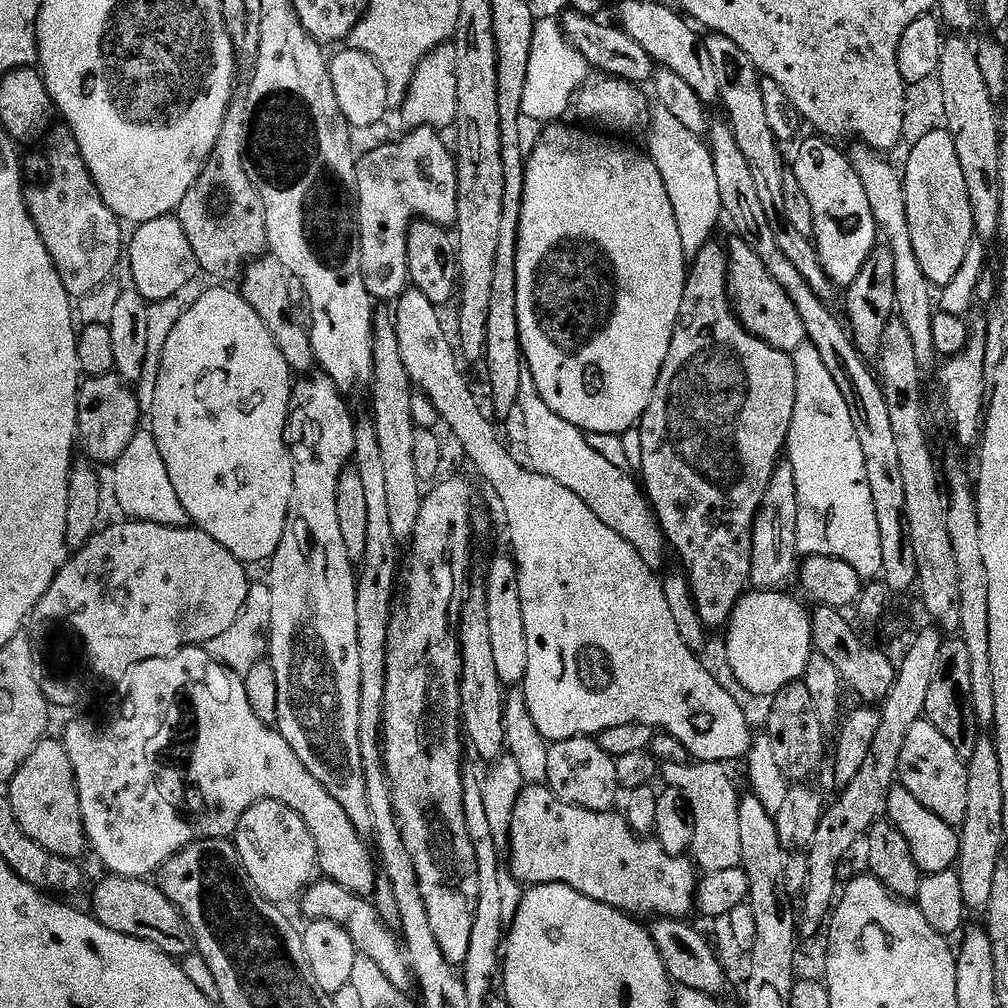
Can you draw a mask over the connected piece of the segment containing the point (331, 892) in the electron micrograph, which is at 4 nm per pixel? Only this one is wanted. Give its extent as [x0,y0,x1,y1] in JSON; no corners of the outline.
[299,878,414,994]

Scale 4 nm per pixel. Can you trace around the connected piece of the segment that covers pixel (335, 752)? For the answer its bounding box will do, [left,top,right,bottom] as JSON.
[266,374,372,834]

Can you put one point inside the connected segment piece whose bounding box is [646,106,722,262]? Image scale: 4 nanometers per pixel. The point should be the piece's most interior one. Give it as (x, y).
(684, 160)

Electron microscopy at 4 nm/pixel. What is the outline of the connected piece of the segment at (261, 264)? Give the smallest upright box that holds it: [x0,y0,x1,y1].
[242,254,317,374]

